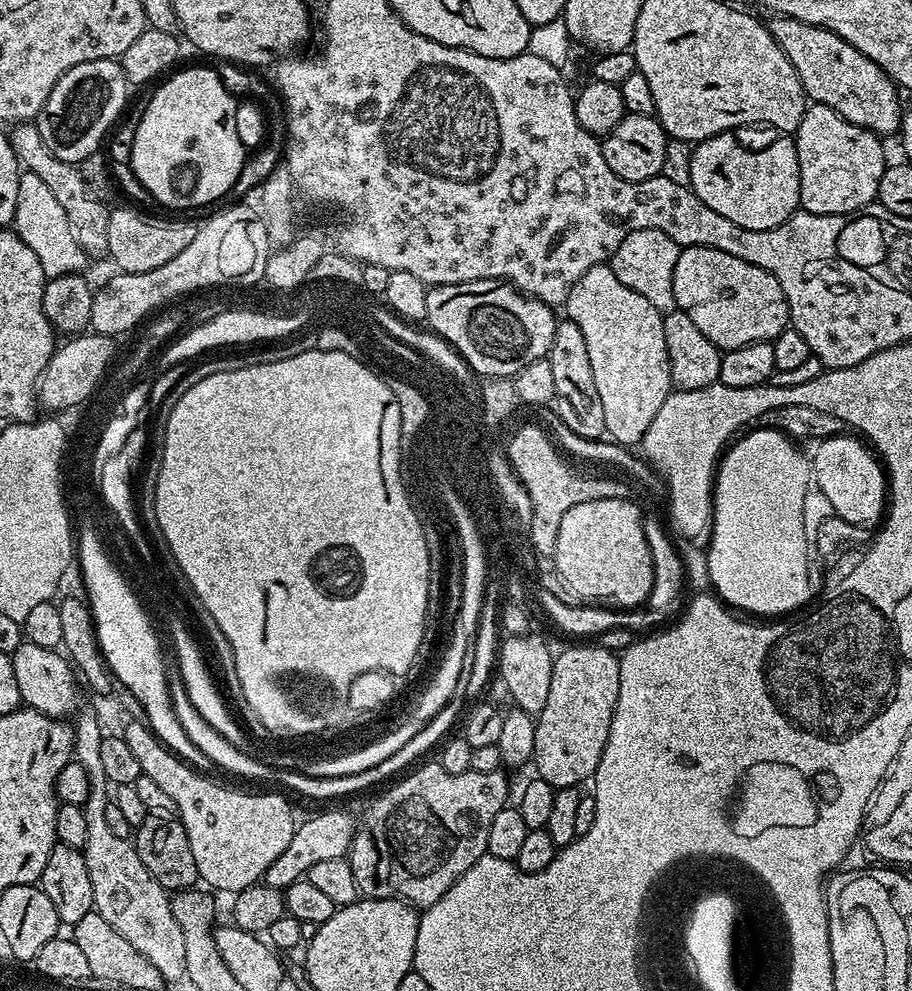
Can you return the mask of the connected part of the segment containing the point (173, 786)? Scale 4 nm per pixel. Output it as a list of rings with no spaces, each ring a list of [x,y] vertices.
[[[128,722],[125,725],[122,735],[126,746],[130,746],[130,750],[138,757],[141,773],[148,775],[164,793],[170,794],[179,809],[178,819],[186,830],[186,838],[190,838],[190,851],[194,854],[194,866],[198,866],[200,880],[206,882],[208,879],[216,880],[219,876],[228,875],[236,880],[248,876],[248,884],[261,883],[274,858],[278,858],[278,854],[290,846],[290,838],[296,833],[298,820],[292,817],[291,806],[280,796],[251,796],[248,792],[235,792],[232,788],[212,796],[212,791],[218,788],[217,781],[200,775],[176,753],[168,751],[147,724]]]

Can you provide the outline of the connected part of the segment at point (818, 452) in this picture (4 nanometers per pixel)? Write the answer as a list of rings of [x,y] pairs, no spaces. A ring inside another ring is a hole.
[[[849,434],[833,435],[828,438],[812,436],[803,441],[808,474],[837,517],[859,526],[872,524],[877,519],[878,522],[885,513],[888,500],[888,479],[881,461],[863,439]]]

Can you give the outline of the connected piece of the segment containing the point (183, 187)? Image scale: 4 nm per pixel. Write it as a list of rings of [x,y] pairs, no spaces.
[[[211,67],[182,68],[160,82],[165,84],[157,83],[151,89],[142,122],[138,122],[138,130],[134,134],[130,169],[136,175],[137,182],[158,203],[168,208],[200,208],[231,193],[238,174],[242,174],[246,148],[244,152],[244,140],[236,125],[237,97],[231,96]]]

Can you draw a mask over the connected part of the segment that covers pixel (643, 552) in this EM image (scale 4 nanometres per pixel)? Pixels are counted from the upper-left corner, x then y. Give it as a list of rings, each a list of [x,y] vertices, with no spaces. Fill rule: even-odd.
[[[619,495],[602,496],[599,500],[578,502],[566,514],[562,514],[562,526],[558,526],[558,546],[556,547],[556,573],[569,589],[572,588],[588,602],[607,602],[612,606],[629,610],[642,605],[651,592],[652,562],[651,552],[643,533],[642,511],[628,500],[620,500]]]

